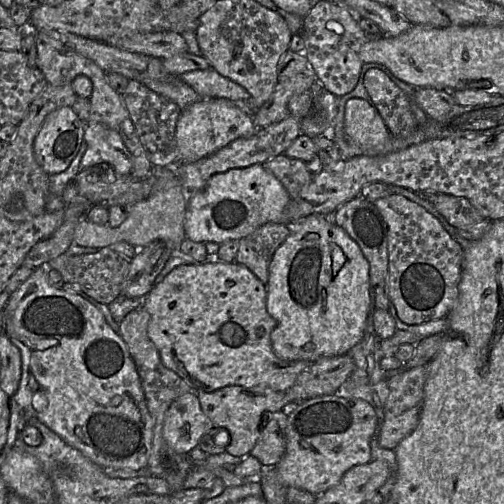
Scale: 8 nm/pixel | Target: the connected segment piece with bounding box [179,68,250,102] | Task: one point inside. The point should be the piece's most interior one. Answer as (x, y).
(208, 83)

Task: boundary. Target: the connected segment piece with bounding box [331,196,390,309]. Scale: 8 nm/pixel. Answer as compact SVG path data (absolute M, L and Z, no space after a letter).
M358 196L341 205L331 217L359 245L369 263L370 297L375 297L375 309L387 309L390 304L386 292L389 229L380 211L373 202Z

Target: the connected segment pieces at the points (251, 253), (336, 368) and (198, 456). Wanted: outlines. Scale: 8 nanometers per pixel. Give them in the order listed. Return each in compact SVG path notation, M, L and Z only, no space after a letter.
M267 223L239 239L235 262L247 267L261 282L267 283L269 264L276 249L290 230L285 224Z
M347 355L322 357L299 374L296 383L286 392L290 403L302 402L324 395L335 394L354 370L354 362Z
M198 447L190 451L188 457L196 464L184 482L184 490L206 489L216 480L216 469L231 469L243 458L232 456L225 451L215 455L207 455Z

